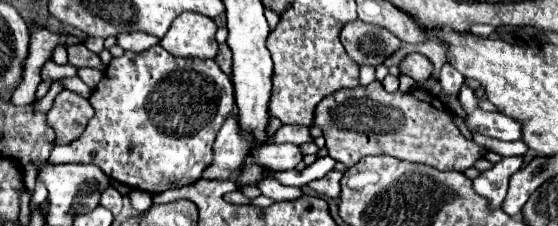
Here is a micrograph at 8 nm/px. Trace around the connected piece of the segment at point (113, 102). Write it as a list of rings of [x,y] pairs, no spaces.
[[[156,44],[146,52],[124,52],[124,56],[112,58],[104,70],[102,82],[90,96],[90,104],[96,112],[84,134],[68,146],[56,146],[46,162],[94,164],[120,184],[156,194],[200,180],[208,164],[212,164],[212,144],[216,140],[216,132],[220,130],[224,118],[234,110],[234,92],[230,76],[220,70],[216,60],[176,58]]]

